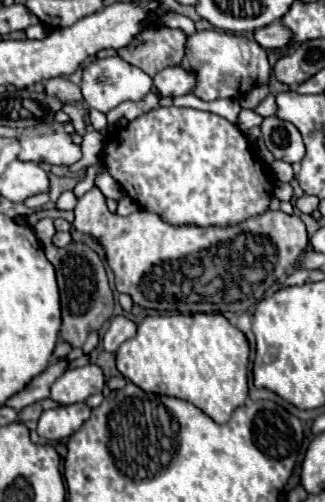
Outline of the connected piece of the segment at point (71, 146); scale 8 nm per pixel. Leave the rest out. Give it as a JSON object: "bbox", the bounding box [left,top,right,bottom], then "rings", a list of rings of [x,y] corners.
{"bbox":[18,124,82,164],"rings":[[[42,124],[40,128],[28,128],[20,136],[20,154],[18,160],[22,162],[36,162],[36,164],[74,164],[82,158],[80,148],[74,140],[64,132],[64,128],[54,124]]]}

